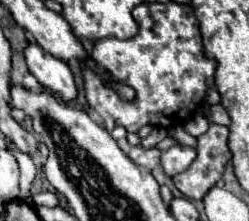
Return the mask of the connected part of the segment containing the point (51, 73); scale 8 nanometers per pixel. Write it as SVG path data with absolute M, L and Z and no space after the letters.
M29 44L25 50L27 58L27 68L29 72L47 88L51 90L57 98L63 102L75 102L77 100L77 86L73 80L73 74L69 66L51 54L43 52L41 46Z

